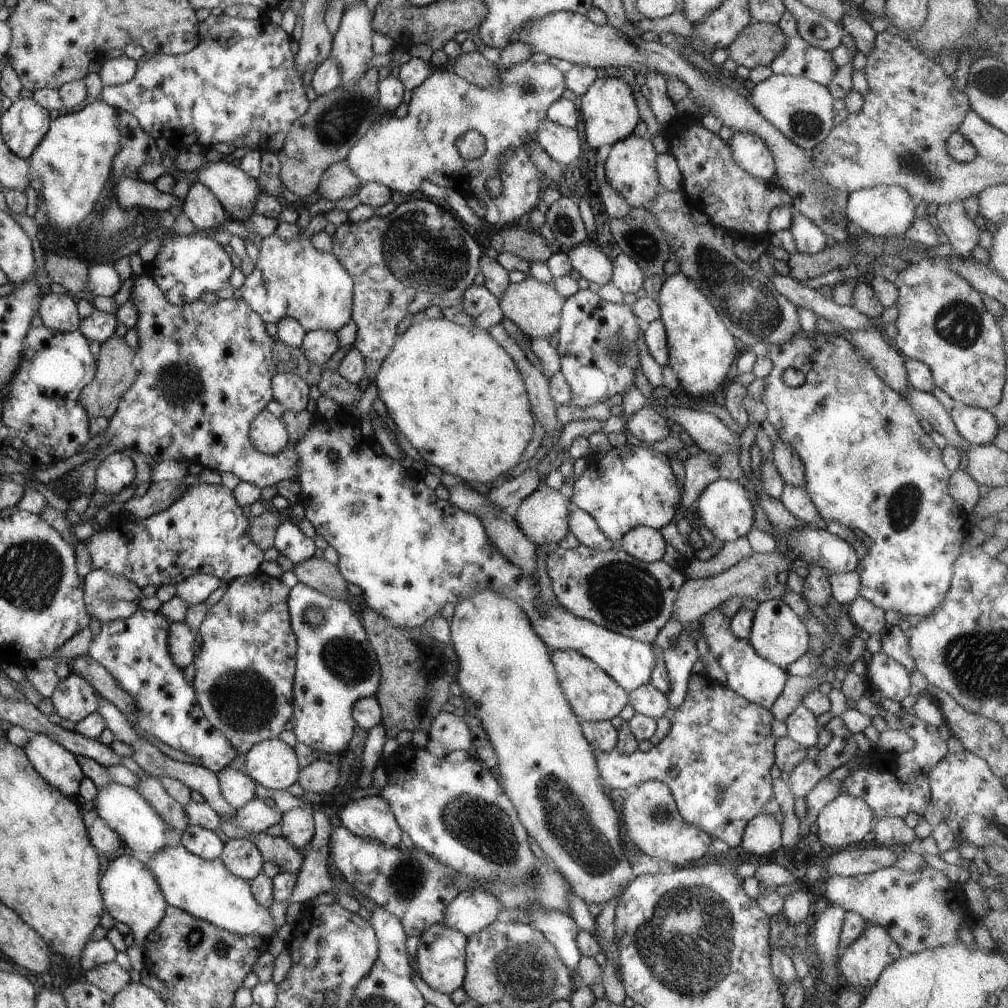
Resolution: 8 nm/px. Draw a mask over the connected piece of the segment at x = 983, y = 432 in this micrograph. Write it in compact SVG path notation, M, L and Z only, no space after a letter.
M956 404L950 412L955 427L971 446L992 445L1000 429L990 410Z

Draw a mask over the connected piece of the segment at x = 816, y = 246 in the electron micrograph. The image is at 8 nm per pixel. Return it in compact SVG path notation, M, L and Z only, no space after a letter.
M795 212L789 231L792 233L797 250L804 254L819 253L827 243L827 236L822 229L802 213Z

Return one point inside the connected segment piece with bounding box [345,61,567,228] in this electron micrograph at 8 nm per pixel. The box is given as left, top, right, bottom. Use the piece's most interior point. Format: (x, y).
(400, 153)

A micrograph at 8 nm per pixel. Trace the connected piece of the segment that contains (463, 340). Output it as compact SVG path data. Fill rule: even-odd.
M443 317L430 320L423 318L419 323L414 322L397 337L390 354L382 361L380 370L375 374L372 383L376 384L379 397L383 400L392 420L396 423L398 432L402 437L405 437L405 443L408 444L408 440L410 440L414 451L417 451L425 462L438 466L442 472L457 476L458 479L467 484L475 485L480 482L480 484L490 485L492 480L498 476L508 477L524 465L522 456L526 446L530 444L530 440L534 436L536 424L525 382L516 362L486 329L481 329L476 325L459 325Z

